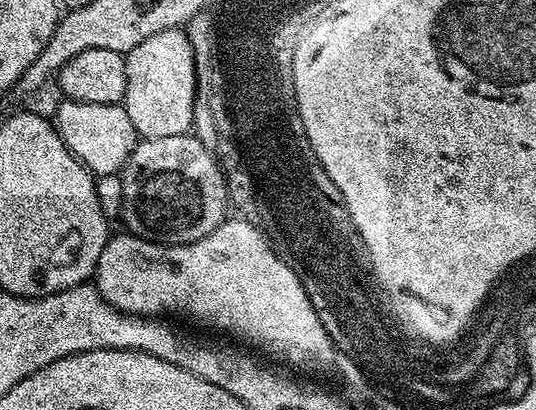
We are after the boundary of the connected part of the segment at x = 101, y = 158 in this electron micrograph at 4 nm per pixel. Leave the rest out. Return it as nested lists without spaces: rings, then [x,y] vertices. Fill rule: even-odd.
[[[60,102],[53,114],[53,122],[65,145],[86,165],[92,175],[113,175],[122,172],[127,158],[133,153],[137,136],[129,113],[118,103],[97,105],[96,103]]]

